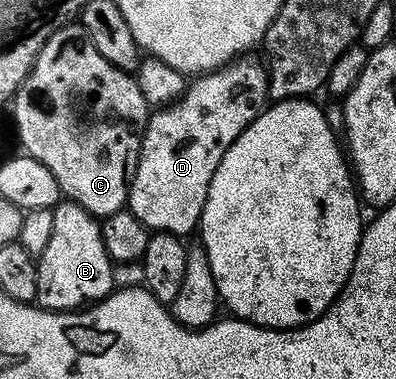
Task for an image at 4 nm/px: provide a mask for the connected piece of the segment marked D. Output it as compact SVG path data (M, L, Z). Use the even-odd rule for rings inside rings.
M241 56L219 70L193 77L183 98L149 117L127 204L149 231L185 236L199 227L210 180L226 148L269 101L267 69L250 59Z

